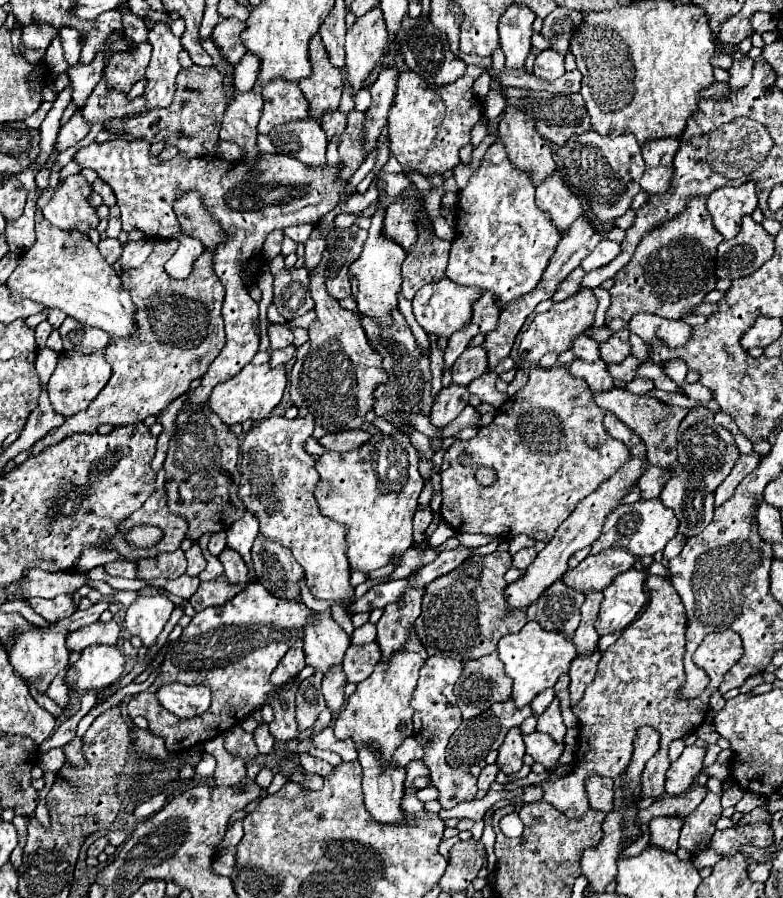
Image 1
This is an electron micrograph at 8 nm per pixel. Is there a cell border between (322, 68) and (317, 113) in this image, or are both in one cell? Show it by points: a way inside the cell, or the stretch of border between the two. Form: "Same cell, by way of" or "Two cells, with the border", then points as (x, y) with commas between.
Same cell, by way of (319, 91)

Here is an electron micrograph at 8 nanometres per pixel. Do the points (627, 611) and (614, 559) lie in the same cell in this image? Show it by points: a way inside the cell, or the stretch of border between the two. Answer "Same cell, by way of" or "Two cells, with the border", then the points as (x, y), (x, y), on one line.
Two cells, with the border (603, 591), (619, 574), (634, 568)

